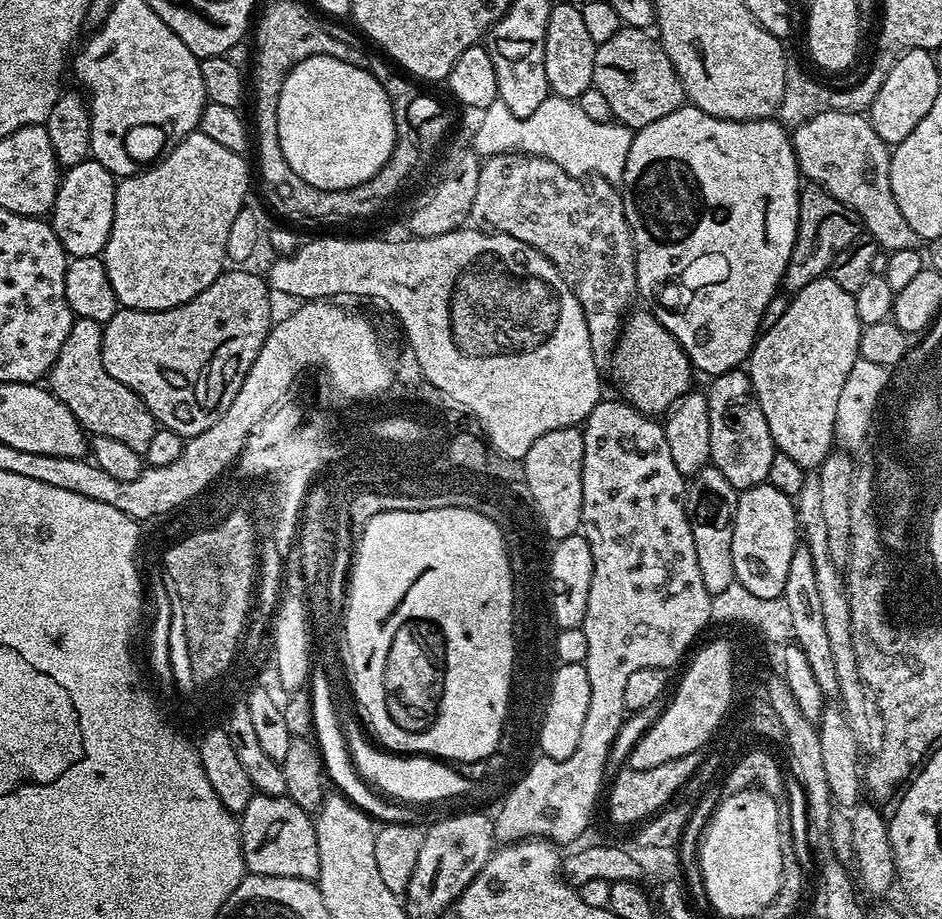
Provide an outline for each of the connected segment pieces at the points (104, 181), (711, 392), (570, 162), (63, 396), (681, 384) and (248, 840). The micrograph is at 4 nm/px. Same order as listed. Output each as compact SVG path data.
M89 158L73 168L63 169L50 213L50 223L58 242L69 257L100 256L114 226L114 194L117 177L106 166Z
M737 370L723 372L721 376L711 377L709 388L706 388L708 409L710 410L710 461L711 467L722 470L726 474L726 482L738 490L753 488L755 484L763 484L770 474L770 462L776 457L776 443L770 434L770 426L766 426L766 414L762 414L762 406L758 406L758 398L752 389L752 380L747 371Z
M549 95L546 102L542 102L542 106L538 106L538 110L534 110L534 114L530 114L530 118L517 118L514 114L510 114L510 110L506 110L506 106L497 98L489 108L483 109L484 117L481 120L479 135L484 135L484 141L478 144L479 151L485 157L498 156L501 154L527 154L529 156L545 156L550 162L557 164L562 170L566 170L572 176L601 176L602 179L608 180L611 184L619 185L624 179L624 167L626 166L626 158L628 151L632 145L632 138L634 135L633 129L626 127L619 122L605 122L603 120L591 120L588 115L580 108L579 103L564 100L560 96Z
M90 318L73 319L70 334L66 334L66 342L62 342L62 350L58 350L58 358L46 377L47 387L53 396L59 398L74 414L74 418L92 436L105 436L130 446L130 450L144 454L150 446L150 438L158 431L156 419L130 386L122 386L118 378L110 378L106 374L106 366L102 366L102 326Z
M633 311L623 321L620 339L612 349L610 367L627 403L645 414L664 414L679 396L685 396L693 387L694 369L674 334L670 334L670 330L666 330L651 311L643 311Z
M255 794L250 798L244 812L239 813L238 823L244 866L251 875L310 881L319 877L318 838L313 817L302 806L295 804L287 794Z

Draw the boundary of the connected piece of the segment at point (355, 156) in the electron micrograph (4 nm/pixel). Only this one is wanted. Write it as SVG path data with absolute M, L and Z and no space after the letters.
M329 56L294 65L278 98L278 138L297 181L335 194L372 180L396 145L392 105L384 87L365 68Z

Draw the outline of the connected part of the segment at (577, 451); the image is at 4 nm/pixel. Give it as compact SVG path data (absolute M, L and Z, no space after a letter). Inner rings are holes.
M579 427L550 430L526 450L522 461L522 481L529 488L541 515L541 526L549 540L555 542L580 532L582 522L582 458L584 433Z

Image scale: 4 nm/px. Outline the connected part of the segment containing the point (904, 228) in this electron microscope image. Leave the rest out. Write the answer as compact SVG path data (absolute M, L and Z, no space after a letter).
M828 108L795 125L791 137L801 177L819 184L838 202L848 205L856 213L863 231L875 238L885 253L921 247L920 236L914 234L910 222L898 210L894 190L890 190L889 145L878 138L867 115Z

